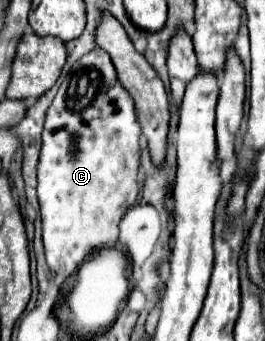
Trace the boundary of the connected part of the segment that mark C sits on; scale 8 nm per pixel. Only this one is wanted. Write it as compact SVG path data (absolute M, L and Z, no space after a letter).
M93 49L77 63L73 63L45 115L43 147L37 173L37 195L43 221L45 257L49 269L55 275L63 269L65 277L69 277L91 253L115 247L119 235L119 221L125 209L137 201L139 193L139 135L141 127L135 117L133 101L131 97L127 97L125 89L121 89L107 53L103 49Z

